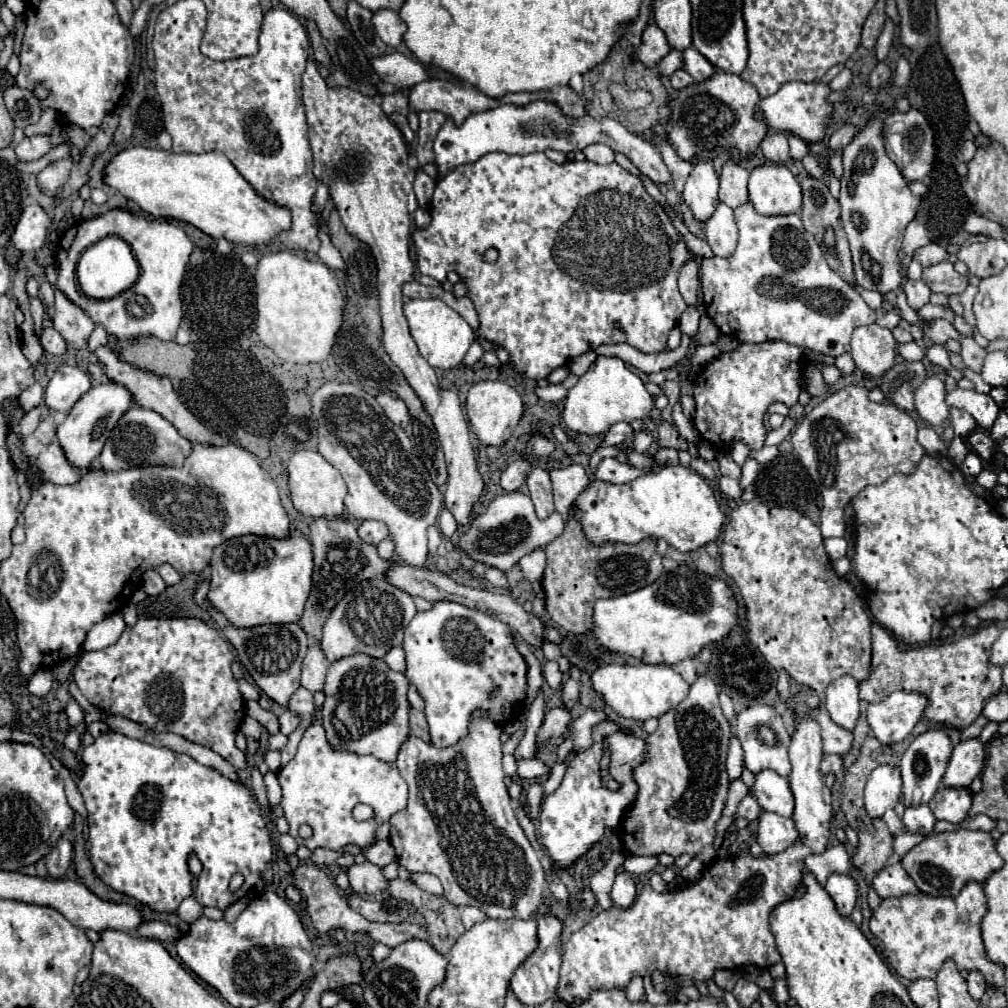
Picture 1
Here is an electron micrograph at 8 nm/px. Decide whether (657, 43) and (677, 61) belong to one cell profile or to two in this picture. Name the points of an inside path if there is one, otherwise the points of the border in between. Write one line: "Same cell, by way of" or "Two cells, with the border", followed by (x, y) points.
Two cells, with the border (657, 68), (658, 64), (661, 62), (661, 59), (664, 59), (672, 51), (672, 49)

